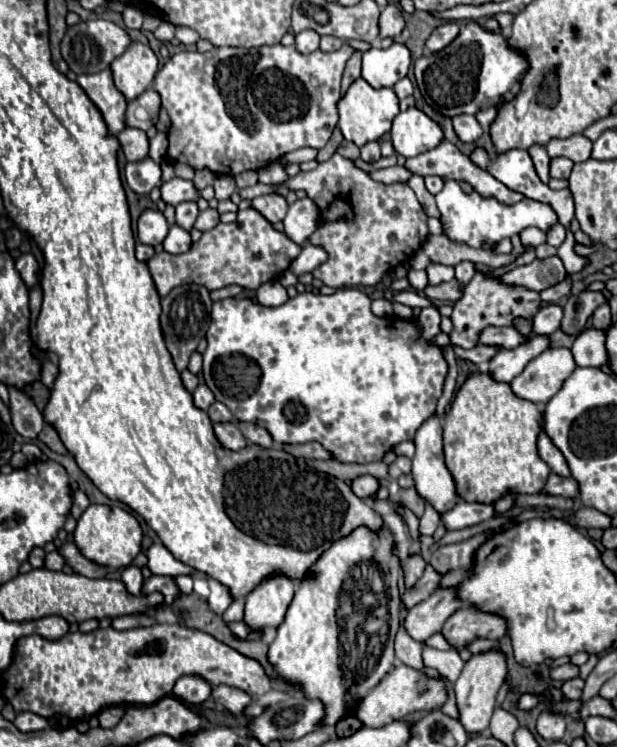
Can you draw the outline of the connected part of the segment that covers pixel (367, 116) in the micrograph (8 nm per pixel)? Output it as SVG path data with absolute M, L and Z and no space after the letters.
M362 77L356 79L356 83L352 83L352 87L348 87L348 91L344 93L344 97L338 101L338 127L344 135L346 141L356 143L358 147L362 147L368 141L378 141L384 133L390 131L392 127L392 119L398 115L398 97L392 89L374 89L370 87Z

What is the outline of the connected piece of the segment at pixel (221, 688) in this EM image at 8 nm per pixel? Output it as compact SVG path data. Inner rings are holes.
M218 685L214 687L212 691L212 697L218 705L226 707L230 713L238 715L242 713L250 703L252 703L252 697L246 693L246 691L240 691L236 687L228 687L228 685Z

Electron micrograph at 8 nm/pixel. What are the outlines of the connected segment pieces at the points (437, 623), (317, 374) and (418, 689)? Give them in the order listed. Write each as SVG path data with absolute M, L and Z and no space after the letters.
M456 587L434 591L426 601L414 605L406 617L406 631L416 641L426 641L432 633L438 633L446 619L458 611L464 603L456 599Z
M338 289L332 295L322 295L322 293L298 293L294 299L288 299L284 305L278 307L264 307L260 303L254 303L250 299L222 299L216 301L212 307L210 315L210 327L206 331L206 341L208 347L204 351L204 381L214 393L216 401L224 403L236 423L250 421L250 423L260 423L266 427L266 431L272 435L276 443L282 445L298 445L298 443L308 443L308 441L318 441L322 443L338 461L342 463L372 463L372 461L382 461L384 453L396 447L400 441L414 439L416 431L420 429L420 423L428 419L428 415L434 415L436 411L436 401L442 395L444 381L448 377L448 361L444 357L444 347L438 347L432 343L432 339L440 333L440 311L436 307L426 307L422 313L414 319L400 319L396 315L392 317L376 317L370 311L370 297L360 291L360 289Z
M396 665L394 671L380 681L364 699L360 699L358 707L356 707L356 717L362 721L364 727L384 727L392 721L404 719L406 715L414 713L414 711L422 711L422 709L438 709L442 707L442 703L446 701L446 689L442 681L436 679L422 679L422 673L406 667L406 665Z

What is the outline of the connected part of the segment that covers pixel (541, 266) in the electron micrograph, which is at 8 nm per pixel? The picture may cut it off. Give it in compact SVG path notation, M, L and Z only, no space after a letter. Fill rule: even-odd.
M558 255L548 259L534 259L530 265L516 267L514 271L504 275L504 281L510 285L522 285L526 289L542 291L546 287L552 287L560 281L564 281L566 269Z

